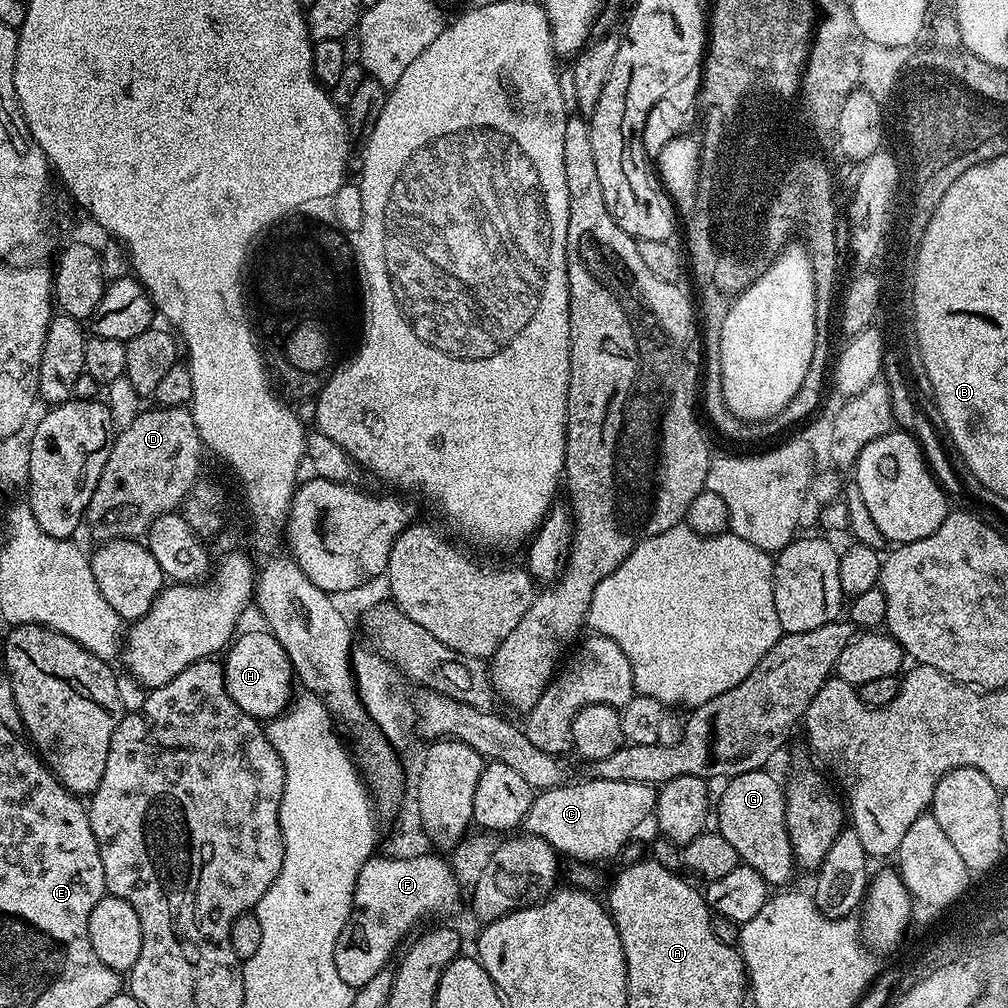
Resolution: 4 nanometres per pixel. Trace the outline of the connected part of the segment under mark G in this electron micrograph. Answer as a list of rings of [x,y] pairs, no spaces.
[[[768,770],[738,774],[725,784],[728,785],[721,790],[720,801],[714,804],[714,824],[720,836],[738,850],[747,867],[762,874],[769,886],[787,885],[784,883],[791,878],[792,871],[797,871],[798,865],[787,833],[785,785],[779,784]]]

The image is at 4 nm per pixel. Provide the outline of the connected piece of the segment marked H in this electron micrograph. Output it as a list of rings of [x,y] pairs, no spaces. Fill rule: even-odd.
[[[267,630],[242,632],[228,644],[222,656],[226,690],[230,694],[230,698],[234,698],[234,706],[246,710],[246,714],[250,714],[258,721],[267,722],[279,716],[291,703],[294,694],[294,691],[292,692],[292,684],[294,685],[292,663],[286,650],[282,650],[282,642],[278,642],[278,638],[274,638],[271,632]]]

